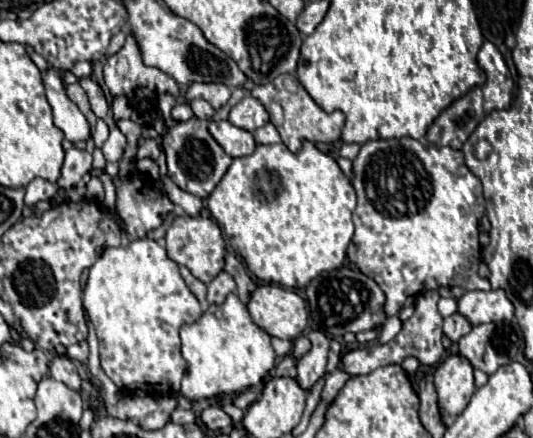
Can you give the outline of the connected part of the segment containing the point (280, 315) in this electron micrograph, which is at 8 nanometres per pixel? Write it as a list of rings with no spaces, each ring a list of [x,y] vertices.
[[[265,282],[257,284],[257,290],[251,292],[247,310],[257,326],[283,340],[301,336],[309,318],[305,300],[299,294]]]

